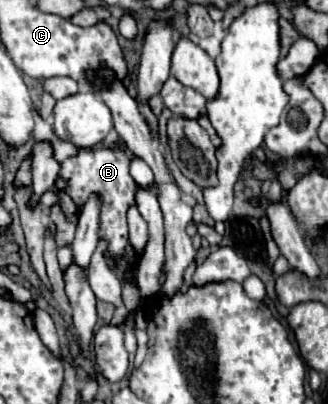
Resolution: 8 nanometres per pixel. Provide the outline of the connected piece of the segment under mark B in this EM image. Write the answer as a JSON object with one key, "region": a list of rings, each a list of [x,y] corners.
{"region":[[[81,148],[75,156],[69,156],[61,162],[59,178],[67,182],[65,194],[71,196],[77,208],[85,206],[89,196],[101,198],[101,226],[99,226],[99,238],[107,242],[105,258],[109,258],[115,266],[123,268],[123,260],[127,256],[127,210],[131,206],[137,206],[137,182],[129,174],[129,156],[119,148]]]}

